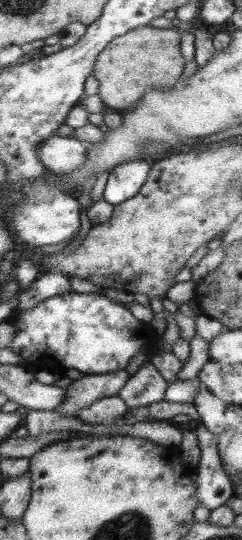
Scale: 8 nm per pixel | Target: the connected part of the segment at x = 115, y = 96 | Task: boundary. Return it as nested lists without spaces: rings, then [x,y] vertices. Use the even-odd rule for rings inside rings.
[[[149,25],[129,30],[112,38],[95,58],[92,75],[99,82],[97,96],[104,106],[117,112],[133,108],[151,88],[169,88],[179,80],[184,60],[180,54],[179,33]]]

